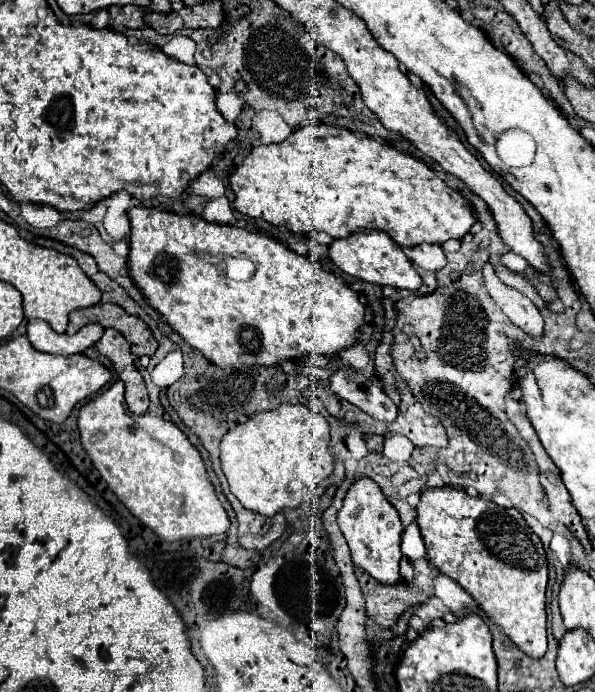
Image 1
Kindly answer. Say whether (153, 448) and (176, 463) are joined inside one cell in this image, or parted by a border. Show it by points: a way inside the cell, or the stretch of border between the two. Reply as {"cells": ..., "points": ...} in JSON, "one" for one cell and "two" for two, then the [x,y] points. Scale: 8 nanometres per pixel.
{"cells":"one","points":[[164,459]]}

